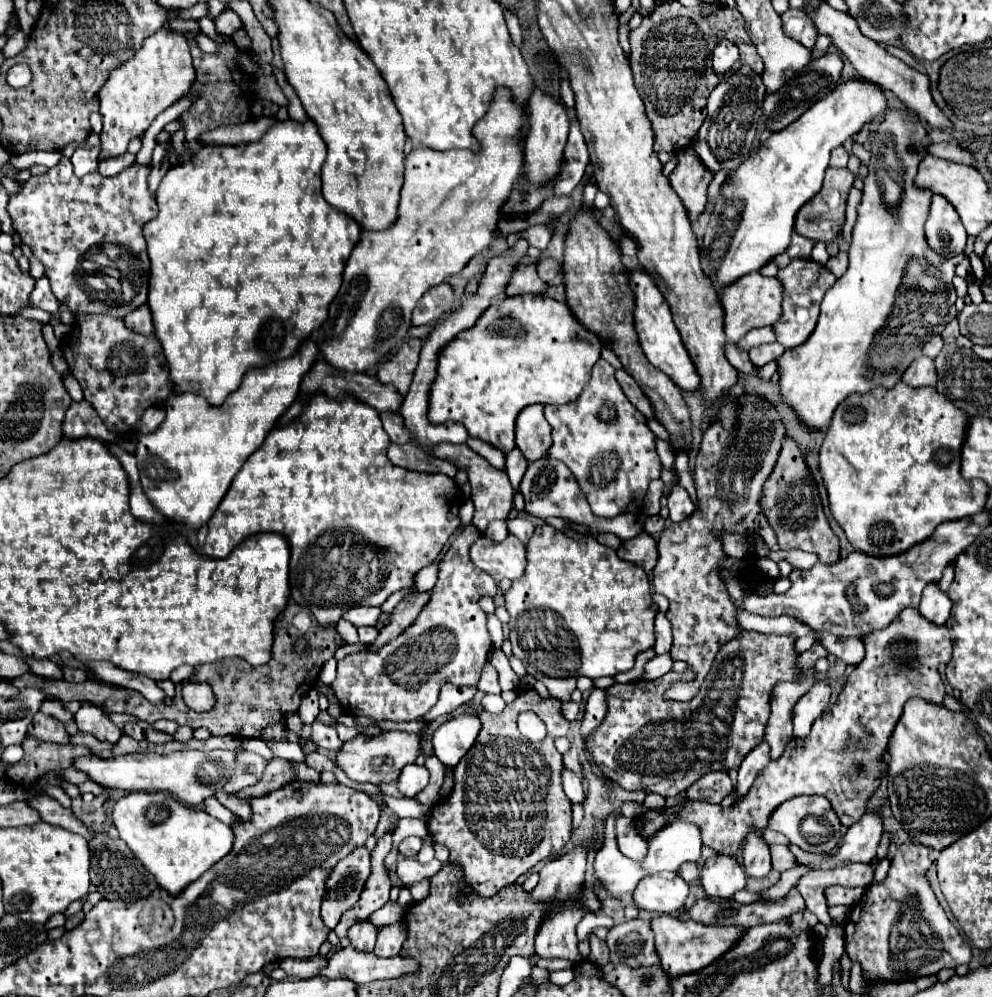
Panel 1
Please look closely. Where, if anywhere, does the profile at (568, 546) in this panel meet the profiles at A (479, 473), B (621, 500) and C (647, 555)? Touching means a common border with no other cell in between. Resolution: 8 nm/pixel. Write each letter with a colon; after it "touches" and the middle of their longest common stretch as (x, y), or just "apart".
A: apart
B: apart
C: touches (631, 562)

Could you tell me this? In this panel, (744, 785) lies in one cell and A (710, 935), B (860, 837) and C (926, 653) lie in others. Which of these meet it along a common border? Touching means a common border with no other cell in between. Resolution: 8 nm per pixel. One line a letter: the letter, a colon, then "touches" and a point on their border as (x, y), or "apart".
A: apart
B: apart
C: touches (752, 783)

